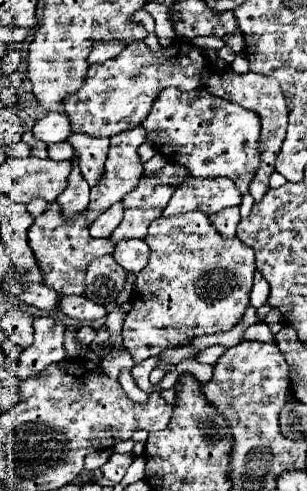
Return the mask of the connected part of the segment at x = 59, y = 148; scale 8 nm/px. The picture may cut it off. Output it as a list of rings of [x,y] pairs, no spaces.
[[[67,141],[49,145],[49,159],[73,159],[73,155],[75,155],[75,151],[73,151],[71,143],[67,143]]]

